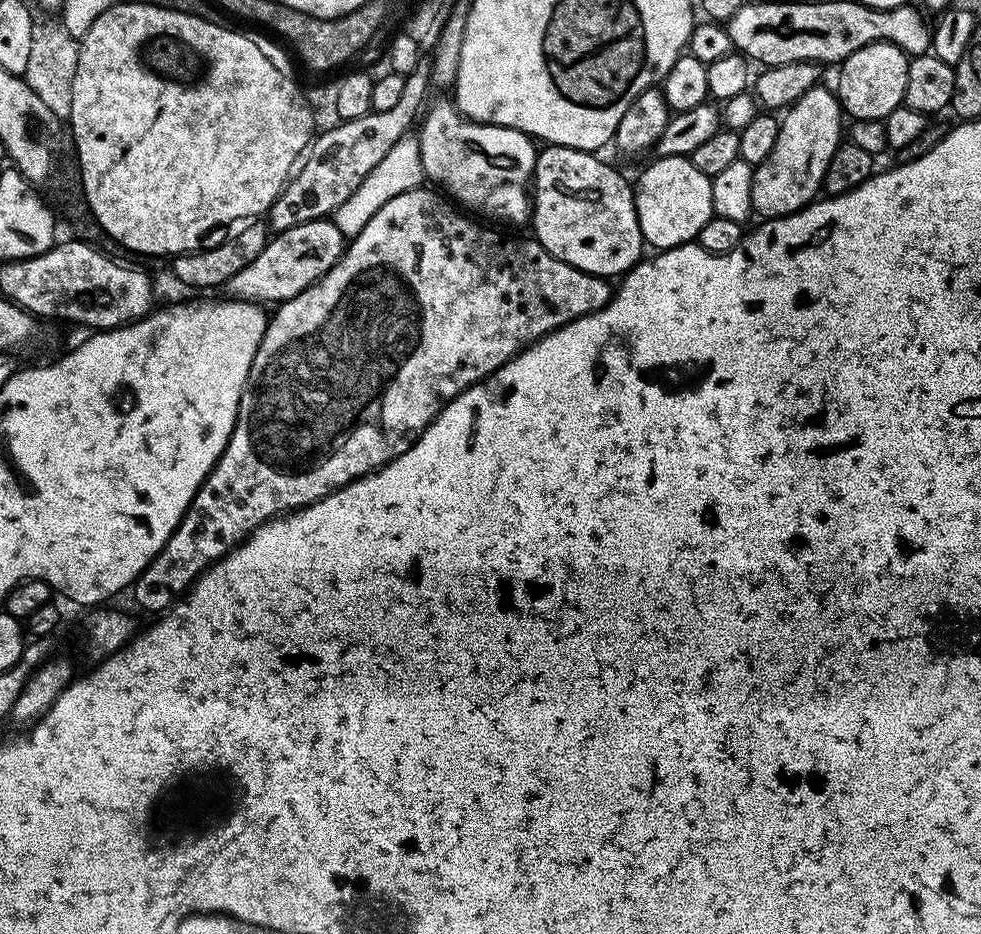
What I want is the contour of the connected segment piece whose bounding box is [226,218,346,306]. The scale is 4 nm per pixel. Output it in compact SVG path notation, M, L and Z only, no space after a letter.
M331 219L311 220L298 226L290 226L290 230L277 232L268 241L268 245L234 278L228 281L227 291L237 300L250 300L261 306L267 300L283 302L294 298L302 290L306 290L315 280L320 280L332 267L340 261L346 247L346 236L340 233Z

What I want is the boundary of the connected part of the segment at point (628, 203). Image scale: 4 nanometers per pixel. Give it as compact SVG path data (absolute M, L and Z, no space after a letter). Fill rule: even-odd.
M548 144L537 151L530 228L536 231L533 232L536 241L554 258L588 272L591 276L620 278L640 263L640 251L645 250L646 243L635 212L633 185L628 185L618 169L611 168L598 157L581 148L567 148L561 144Z

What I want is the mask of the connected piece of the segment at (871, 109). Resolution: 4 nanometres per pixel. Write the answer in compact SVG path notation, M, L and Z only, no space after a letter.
M885 40L854 50L854 54L839 65L840 77L834 85L841 109L847 115L849 112L852 120L883 120L889 116L895 108L904 104L909 59L907 52Z

